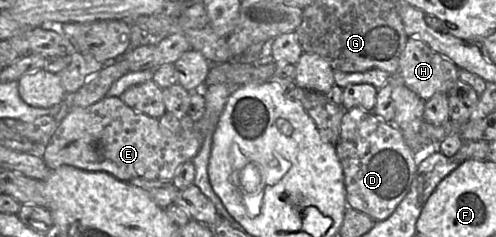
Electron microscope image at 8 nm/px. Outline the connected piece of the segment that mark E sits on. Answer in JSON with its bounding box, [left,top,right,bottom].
[42,83,242,182]

